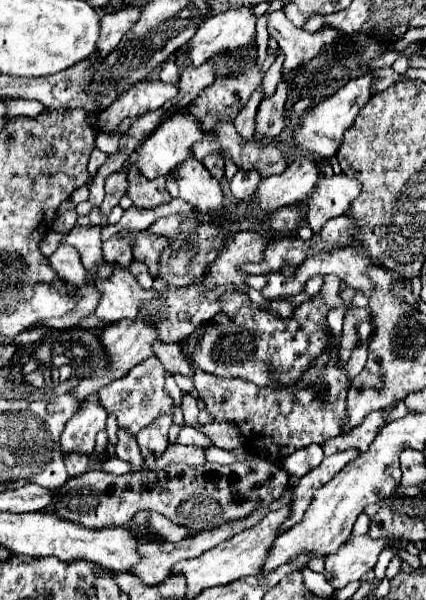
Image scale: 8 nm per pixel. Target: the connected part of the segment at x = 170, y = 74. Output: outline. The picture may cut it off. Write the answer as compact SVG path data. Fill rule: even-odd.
M169 61L169 63L163 67L163 73L159 75L159 79L165 81L165 83L179 83L179 75L181 75L181 73L179 73L179 67Z

